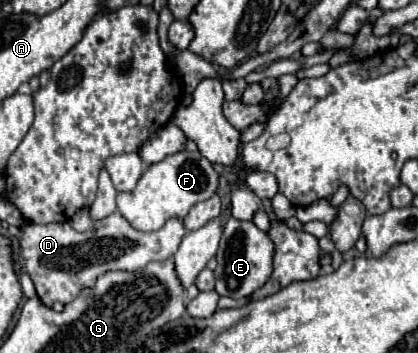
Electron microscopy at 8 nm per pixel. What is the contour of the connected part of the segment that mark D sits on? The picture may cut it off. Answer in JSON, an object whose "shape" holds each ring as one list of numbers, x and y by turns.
{"shape":[[113,213,85,233,77,233,67,221,49,225,27,225,23,227,21,249,23,249,23,269,31,275,37,295,45,305,55,301,69,303,81,291,81,287,91,287,95,279,111,269,137,271,149,261,163,261,177,253,179,243,185,235,183,219,171,217,159,231,145,233,135,229,121,213]]}

